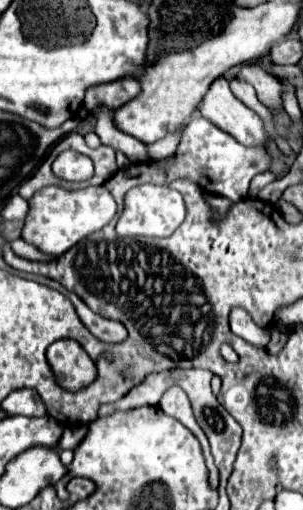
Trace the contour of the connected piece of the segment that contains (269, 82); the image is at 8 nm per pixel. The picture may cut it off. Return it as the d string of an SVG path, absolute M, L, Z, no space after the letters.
M247 64L241 68L239 76L241 80L247 80L255 86L259 100L269 106L269 108L279 108L281 106L281 84L277 78L273 78L271 74L267 74L261 66L257 64Z

